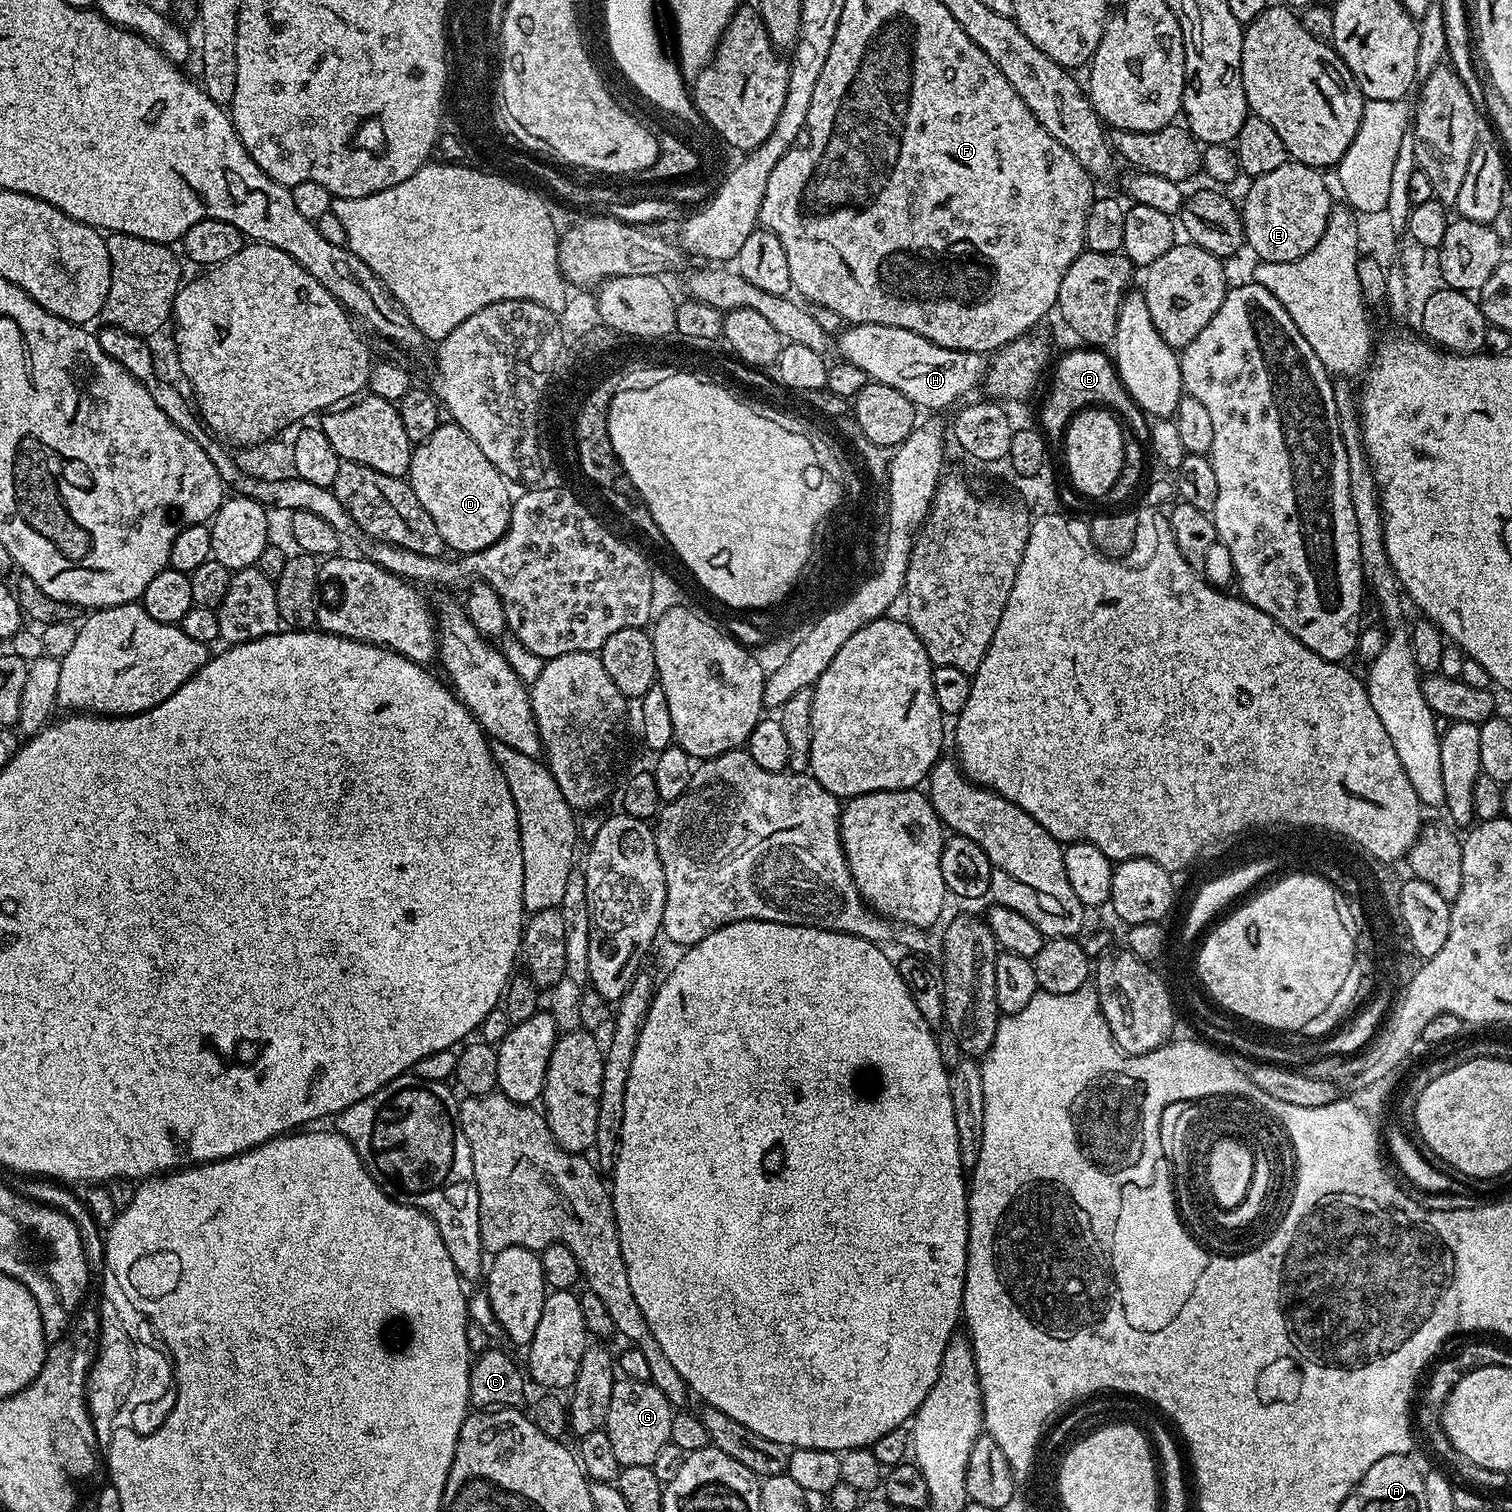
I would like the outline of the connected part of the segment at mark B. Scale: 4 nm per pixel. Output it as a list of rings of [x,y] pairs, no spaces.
[[[1080,346],[1077,352],[1068,352],[1060,361],[1055,364],[1050,372],[1050,380],[1052,376],[1052,385],[1048,388],[1048,397],[1044,400],[1044,405],[1040,408],[1040,420],[1042,431],[1045,437],[1053,438],[1052,436],[1059,437],[1065,431],[1066,424],[1069,418],[1076,415],[1077,412],[1083,412],[1084,409],[1093,406],[1103,406],[1111,410],[1122,421],[1123,427],[1126,429],[1127,435],[1138,438],[1144,442],[1148,439],[1148,429],[1150,427],[1149,417],[1136,405],[1136,400],[1126,390],[1126,386],[1120,380],[1120,374],[1116,370],[1116,366],[1111,355],[1108,356],[1104,350],[1093,350],[1088,346]]]

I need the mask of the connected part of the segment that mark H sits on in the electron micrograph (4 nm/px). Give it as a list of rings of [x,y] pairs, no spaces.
[[[854,324],[845,327],[838,336],[838,350],[839,346],[844,355],[841,357],[858,366],[869,381],[894,386],[894,390],[906,394],[920,410],[948,408],[955,400],[963,401],[963,396],[983,381],[989,365],[979,352],[950,350],[898,326]]]

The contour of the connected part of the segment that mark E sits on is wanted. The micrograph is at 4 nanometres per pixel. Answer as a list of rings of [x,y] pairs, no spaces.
[[[1289,160],[1267,174],[1255,176],[1241,199],[1240,209],[1243,218],[1245,245],[1258,256],[1261,263],[1273,264],[1274,262],[1296,261],[1318,244],[1319,238],[1325,233],[1326,222],[1334,207],[1328,186],[1323,178],[1325,176],[1319,169],[1314,169],[1308,164]]]

